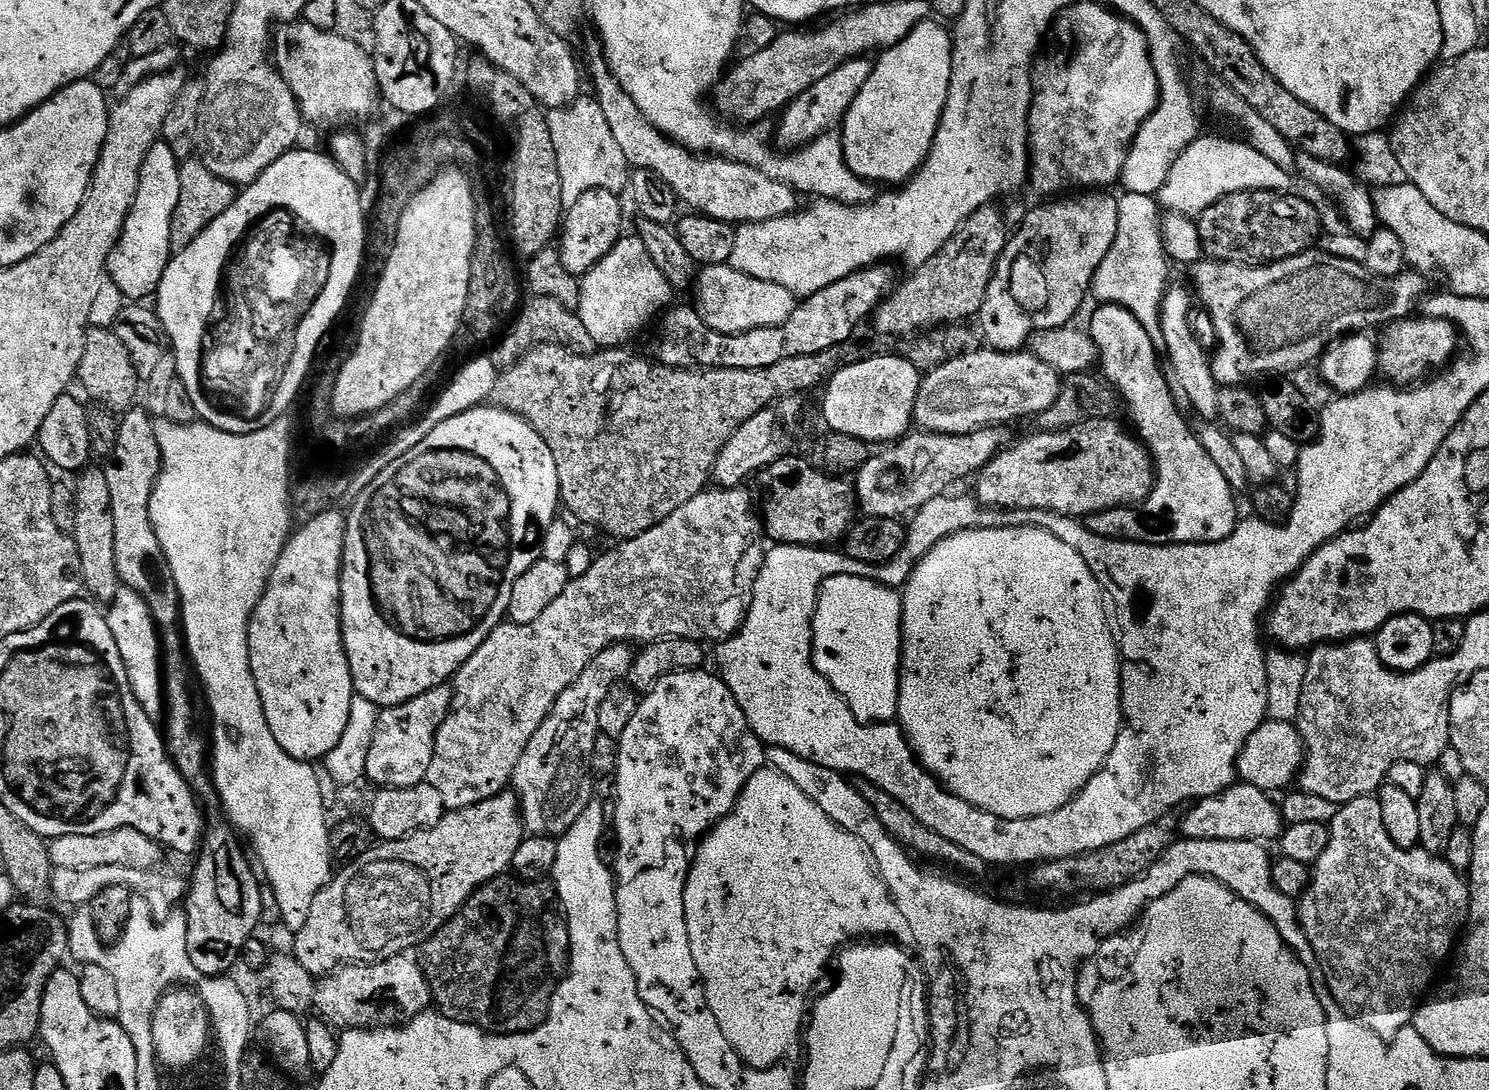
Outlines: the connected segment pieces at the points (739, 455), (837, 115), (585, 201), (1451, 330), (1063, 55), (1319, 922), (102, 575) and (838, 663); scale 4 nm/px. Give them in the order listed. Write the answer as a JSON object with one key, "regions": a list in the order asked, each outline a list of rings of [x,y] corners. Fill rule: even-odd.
{"regions":[[[[799,395],[782,396],[769,408],[758,410],[754,418],[750,418],[722,446],[718,458],[712,467],[711,479],[722,488],[738,488],[745,483],[747,476],[755,477],[772,463],[778,462],[793,451],[792,443],[796,436],[792,431],[800,424],[800,415],[804,412],[804,404]]],[[[868,58],[848,60],[793,100],[779,117],[780,133],[776,136],[777,142],[781,144],[779,147],[784,150],[799,150],[811,140],[825,135],[831,129],[828,128],[831,124],[839,125],[862,86],[866,86],[866,78],[870,78],[872,65],[873,61]]],[[[604,189],[590,190],[578,198],[574,206],[566,209],[562,220],[562,231],[558,236],[558,251],[562,266],[574,277],[583,278],[587,272],[620,241],[624,228],[624,208],[620,205],[621,197],[615,192]]],[[[1431,318],[1396,320],[1378,336],[1378,372],[1392,386],[1416,386],[1443,369],[1453,359],[1458,332],[1447,320]]],[[[1073,2],[1070,7],[1068,7],[1065,12],[1060,13],[1059,16],[1056,17],[1054,21],[1054,33],[1056,32],[1056,37],[1052,40],[1052,45],[1048,48],[1048,53],[1045,54],[1044,57],[1037,59],[1034,64],[1034,80],[1036,76],[1036,97],[1032,100],[1032,113],[1027,113],[1026,116],[1026,128],[1028,124],[1028,129],[1026,129],[1026,135],[1028,137],[1028,143],[1030,145],[1030,184],[1031,187],[1036,187],[1040,192],[1056,192],[1052,194],[1060,194],[1063,188],[1076,188],[1072,190],[1104,190],[1107,184],[1112,184],[1121,179],[1124,175],[1124,163],[1126,162],[1126,158],[1128,157],[1128,150],[1132,146],[1132,141],[1136,138],[1136,133],[1141,131],[1147,125],[1149,116],[1152,115],[1153,112],[1157,111],[1158,101],[1160,99],[1160,94],[1162,91],[1161,85],[1156,85],[1156,72],[1152,69],[1152,64],[1154,65],[1153,57],[1150,55],[1150,49],[1148,47],[1148,41],[1141,29],[1137,27],[1137,25],[1129,22],[1127,19],[1121,18],[1115,11],[1109,10],[1103,3],[1100,4],[1080,4],[1080,2]]],[[[1375,795],[1359,796],[1356,800],[1351,800],[1349,804],[1343,805],[1337,811],[1336,816],[1330,821],[1330,831],[1328,833],[1328,845],[1326,850],[1317,858],[1314,867],[1310,872],[1310,883],[1306,891],[1299,897],[1298,911],[1299,924],[1303,939],[1306,944],[1316,951],[1318,959],[1324,963],[1324,968],[1328,971],[1328,988],[1332,991],[1332,996],[1341,1004],[1345,1013],[1351,1014],[1359,1019],[1364,1027],[1369,1028],[1374,1034],[1385,1038],[1395,1038],[1398,1033],[1413,1023],[1416,1009],[1420,1007],[1425,999],[1428,987],[1433,987],[1432,979],[1440,972],[1440,967],[1444,964],[1444,959],[1448,955],[1453,955],[1462,933],[1468,923],[1468,909],[1472,907],[1472,893],[1467,879],[1464,880],[1456,873],[1457,865],[1452,864],[1443,855],[1435,852],[1428,852],[1421,846],[1415,848],[1399,848],[1390,838],[1382,818],[1380,801]]],[[[95,466],[83,469],[76,479],[72,537],[79,554],[81,581],[95,601],[110,604],[120,591],[120,579],[114,562],[114,520],[109,483],[103,469]]],[[[831,576],[819,589],[812,616],[812,664],[837,695],[844,699],[860,724],[891,724],[897,719],[903,618],[901,593],[866,577]]]]}

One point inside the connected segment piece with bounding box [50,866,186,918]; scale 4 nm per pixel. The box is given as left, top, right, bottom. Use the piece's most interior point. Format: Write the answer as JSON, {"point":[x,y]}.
{"point":[77,887]}

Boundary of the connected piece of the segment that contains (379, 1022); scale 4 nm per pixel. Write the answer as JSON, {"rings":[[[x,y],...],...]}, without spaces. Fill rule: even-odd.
{"rings":[[[407,955],[375,964],[348,964],[329,972],[316,985],[315,1011],[321,1012],[336,1030],[349,1028],[390,1028],[429,1011],[432,987],[419,963]]]}

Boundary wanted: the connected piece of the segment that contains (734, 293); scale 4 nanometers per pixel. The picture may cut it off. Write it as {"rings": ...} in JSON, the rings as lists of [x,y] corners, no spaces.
{"rings":[[[728,264],[701,267],[694,280],[694,288],[695,286],[695,303],[704,325],[726,336],[737,336],[740,332],[770,326],[782,326],[782,322],[786,322],[790,314],[794,314],[798,303],[796,293],[786,290],[786,286],[778,286],[769,280],[750,278]]]}

